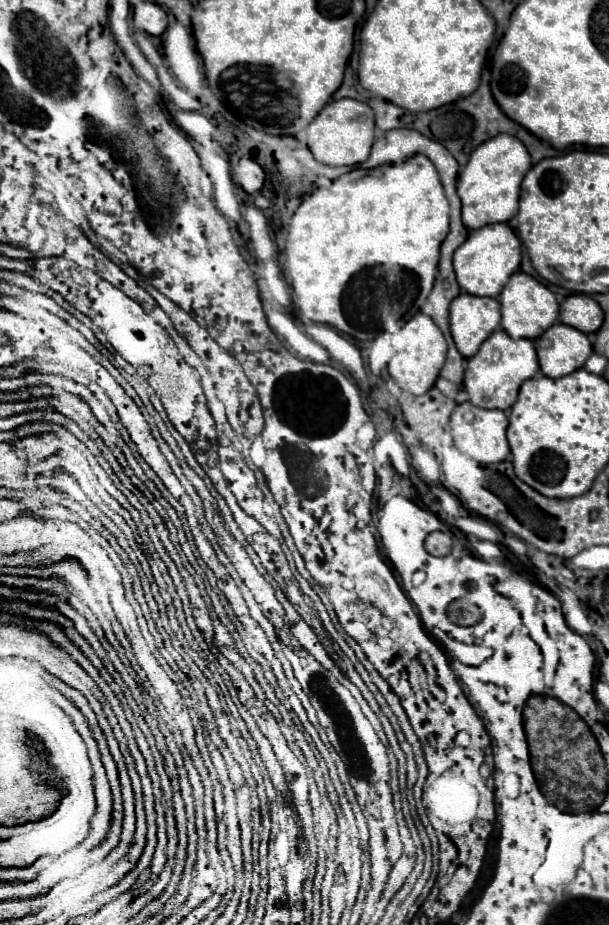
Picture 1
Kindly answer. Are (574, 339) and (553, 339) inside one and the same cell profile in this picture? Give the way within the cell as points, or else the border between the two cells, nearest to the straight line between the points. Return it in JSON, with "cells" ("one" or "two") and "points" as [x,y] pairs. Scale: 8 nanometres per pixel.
{"cells":"one","points":[[563,335]]}

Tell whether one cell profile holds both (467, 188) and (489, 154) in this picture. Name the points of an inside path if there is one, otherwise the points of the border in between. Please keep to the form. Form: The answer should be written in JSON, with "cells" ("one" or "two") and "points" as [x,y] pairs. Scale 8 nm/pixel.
{"cells":"one","points":[[477,165]]}

